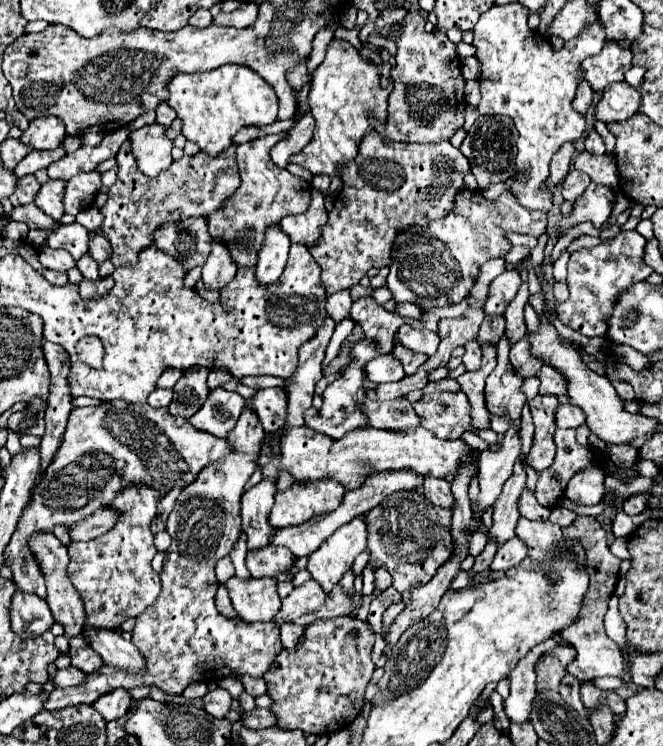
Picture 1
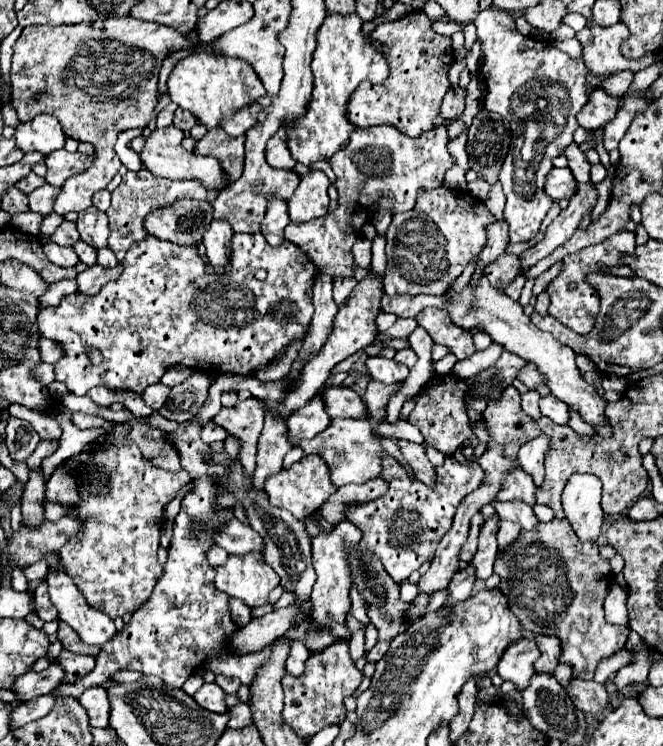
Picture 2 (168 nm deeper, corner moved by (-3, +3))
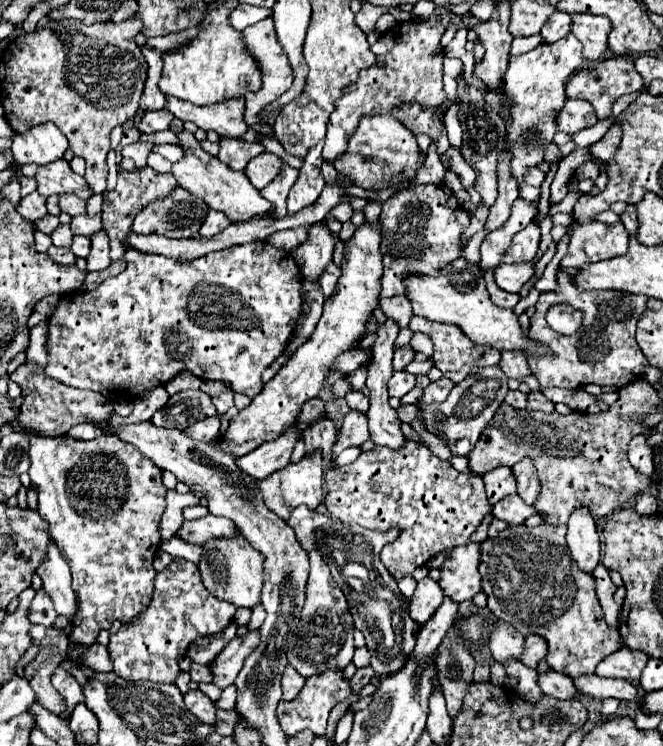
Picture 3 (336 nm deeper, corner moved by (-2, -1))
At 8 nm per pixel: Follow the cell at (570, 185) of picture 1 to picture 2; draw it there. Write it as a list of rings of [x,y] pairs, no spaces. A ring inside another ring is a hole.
[[[553,168],[549,174],[547,174],[547,180],[545,180],[545,194],[551,196],[553,200],[561,200],[561,198],[571,198],[573,190],[577,188],[577,182],[571,174],[569,168]]]

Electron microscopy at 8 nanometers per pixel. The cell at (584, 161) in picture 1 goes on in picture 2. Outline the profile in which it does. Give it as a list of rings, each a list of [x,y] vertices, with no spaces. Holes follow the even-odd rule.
[[[569,144],[569,146],[563,150],[563,154],[565,154],[565,158],[569,160],[569,168],[571,168],[573,176],[577,178],[577,182],[579,182],[579,184],[589,182],[589,168],[591,168],[591,166],[589,166],[585,154],[579,150],[579,146],[577,146],[577,144]]]

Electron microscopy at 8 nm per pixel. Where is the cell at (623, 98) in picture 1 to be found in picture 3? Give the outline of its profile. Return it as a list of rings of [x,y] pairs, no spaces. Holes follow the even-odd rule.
[[[568,100],[558,114],[558,130],[576,134],[584,128],[592,128],[598,122],[592,104],[584,100]]]

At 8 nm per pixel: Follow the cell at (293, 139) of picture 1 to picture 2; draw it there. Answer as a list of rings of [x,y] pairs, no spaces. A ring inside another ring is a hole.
[[[277,130],[269,142],[267,142],[267,148],[265,148],[265,160],[271,168],[279,168],[279,170],[293,170],[295,166],[295,160],[293,156],[289,154],[289,148],[287,148],[287,142],[285,142],[285,130]]]

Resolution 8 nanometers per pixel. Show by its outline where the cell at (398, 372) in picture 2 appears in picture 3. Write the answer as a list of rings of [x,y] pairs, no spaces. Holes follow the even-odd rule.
[[[394,372],[392,378],[388,380],[388,394],[402,398],[406,392],[410,392],[414,388],[416,376],[410,372]]]

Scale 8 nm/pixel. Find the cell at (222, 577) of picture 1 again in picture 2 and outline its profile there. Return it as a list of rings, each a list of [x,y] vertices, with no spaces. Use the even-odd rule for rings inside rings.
[[[211,546],[211,548],[207,550],[207,562],[209,562],[211,566],[217,566],[219,562],[225,562],[227,556],[229,556],[229,554],[227,554],[225,550],[221,550],[219,546]]]

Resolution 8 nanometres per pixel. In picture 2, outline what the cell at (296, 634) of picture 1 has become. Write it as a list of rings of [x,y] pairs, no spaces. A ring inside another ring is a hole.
[[[301,640],[293,642],[293,652],[287,658],[287,674],[289,676],[295,676],[295,678],[301,676],[305,672],[305,660],[307,658],[309,658],[309,654],[303,648],[303,642]]]

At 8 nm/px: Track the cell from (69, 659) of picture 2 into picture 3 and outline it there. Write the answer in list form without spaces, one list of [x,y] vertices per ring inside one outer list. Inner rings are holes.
[[[56,668],[54,670],[54,676],[52,676],[52,686],[66,698],[66,704],[68,704],[68,712],[62,714],[64,718],[68,718],[68,714],[74,710],[74,706],[78,702],[84,700],[84,692],[82,692],[82,686],[78,684],[78,680],[68,672],[68,670],[62,670],[62,668]]]

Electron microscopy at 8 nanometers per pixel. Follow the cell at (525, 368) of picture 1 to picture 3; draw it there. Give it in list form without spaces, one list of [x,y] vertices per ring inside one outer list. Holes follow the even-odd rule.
[[[488,366],[484,370],[472,370],[468,378],[456,384],[450,396],[432,406],[422,406],[426,426],[436,436],[446,436],[450,440],[450,450],[454,456],[468,456],[476,446],[476,440],[490,424],[492,416],[496,414],[498,406],[504,402],[508,394],[508,376],[500,372],[500,366]]]

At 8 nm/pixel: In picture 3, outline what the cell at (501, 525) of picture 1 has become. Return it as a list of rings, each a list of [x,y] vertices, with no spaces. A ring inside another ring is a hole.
[[[470,542],[466,546],[456,546],[448,552],[450,560],[442,568],[440,586],[446,596],[454,598],[456,602],[472,600],[482,590],[482,574],[478,572],[480,566],[480,542]]]

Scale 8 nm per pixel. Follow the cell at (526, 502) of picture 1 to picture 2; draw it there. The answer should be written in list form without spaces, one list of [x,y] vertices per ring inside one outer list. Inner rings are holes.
[[[515,468],[513,472],[507,474],[495,500],[501,500],[501,502],[523,500],[529,506],[535,506],[535,490],[537,488],[533,484],[533,478],[529,478],[529,474],[525,474],[521,468]]]

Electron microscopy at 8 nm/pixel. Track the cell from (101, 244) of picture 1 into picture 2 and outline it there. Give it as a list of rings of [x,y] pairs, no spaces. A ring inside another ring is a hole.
[[[95,206],[89,210],[83,210],[77,218],[77,230],[81,234],[81,240],[91,244],[93,248],[107,246],[109,238],[109,220],[105,212],[99,212]]]

